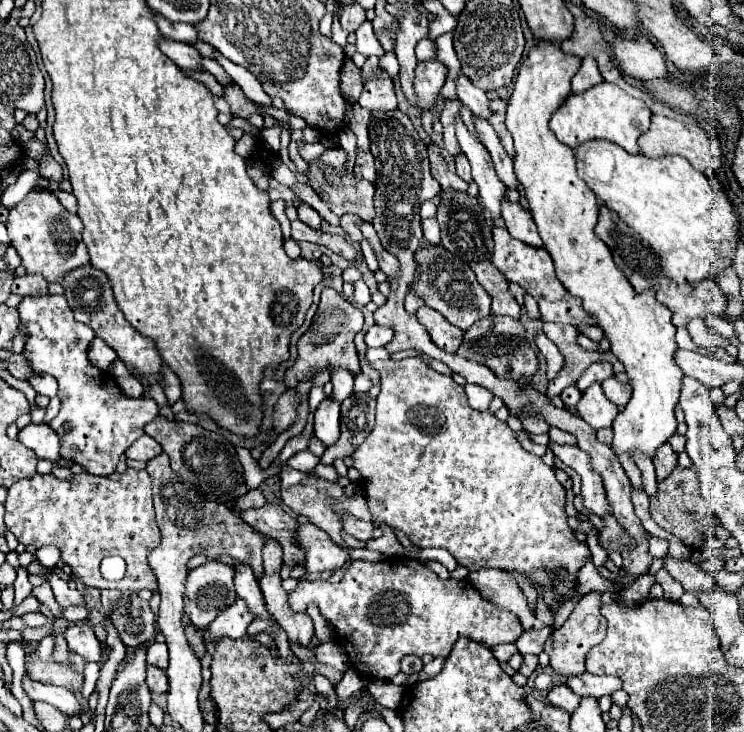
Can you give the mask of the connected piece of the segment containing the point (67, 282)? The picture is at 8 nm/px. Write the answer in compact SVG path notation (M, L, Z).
M84 264L84 266L76 268L74 272L68 272L68 276L64 276L64 280L62 280L62 286L66 290L64 296L66 296L68 304L70 304L70 308L74 310L76 320L86 324L86 326L90 326L96 332L96 336L106 340L126 364L132 364L142 376L146 376L150 386L152 386L150 392L146 392L146 396L154 398L158 406L164 406L166 396L160 390L160 384L156 380L156 376L160 372L162 358L160 358L154 342L150 338L142 336L136 328L132 328L130 322L124 318L124 314L118 310L118 304L116 304L114 294L112 294L112 286L110 286L108 278L104 276L104 272L92 268L90 264Z

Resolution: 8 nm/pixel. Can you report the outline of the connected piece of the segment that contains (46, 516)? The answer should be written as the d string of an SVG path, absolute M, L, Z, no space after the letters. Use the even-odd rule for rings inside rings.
M132 470L120 474L114 472L106 478L96 478L88 472L74 474L72 480L60 480L54 474L36 474L30 480L20 480L12 484L12 490L8 490L5 505L4 521L6 527L17 538L20 544L28 546L46 546L54 544L62 552L62 562L72 568L72 574L82 580L86 586L92 588L114 588L114 590L142 590L148 588L152 592L158 592L158 582L148 566L148 554L156 544L160 544L160 530L156 526L154 518L154 506L152 506L152 482L148 472L144 470ZM118 554L126 562L126 576L120 582L106 582L100 574L100 562L104 556Z

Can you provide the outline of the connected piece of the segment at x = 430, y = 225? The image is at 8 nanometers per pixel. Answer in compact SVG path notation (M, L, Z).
M424 218L422 220L422 230L424 230L424 238L428 244L438 244L440 242L440 226L436 222L436 218Z

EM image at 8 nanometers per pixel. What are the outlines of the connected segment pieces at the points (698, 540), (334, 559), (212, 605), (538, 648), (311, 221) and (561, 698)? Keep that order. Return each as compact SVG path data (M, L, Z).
M676 466L670 476L658 482L658 492L650 496L650 516L652 520L664 528L668 534L676 536L692 550L698 550L704 546L704 542L710 538L714 526L718 526L718 514L708 508L704 498L700 496L700 480L696 476L696 470L690 468L680 468Z
M300 524L296 540L300 548L306 552L308 573L340 568L350 558L348 552L344 552L326 532L316 528L314 524Z
M208 560L188 572L184 612L190 616L194 626L206 628L224 608L234 604L236 592L232 578L234 568L218 560Z
M544 626L540 630L526 630L526 632L522 632L522 636L515 642L518 652L522 655L540 654L544 650L546 638L550 634L552 634L550 626Z
M300 204L296 210L298 210L298 218L300 218L304 224L308 224L308 226L320 230L320 222L322 222L322 218L314 212L314 208L310 208L308 204Z
M558 684L554 686L550 692L548 692L548 702L558 706L558 708L564 708L566 712L572 712L576 710L576 704L580 704L580 696L576 696L574 692L570 692L570 688L566 684Z

